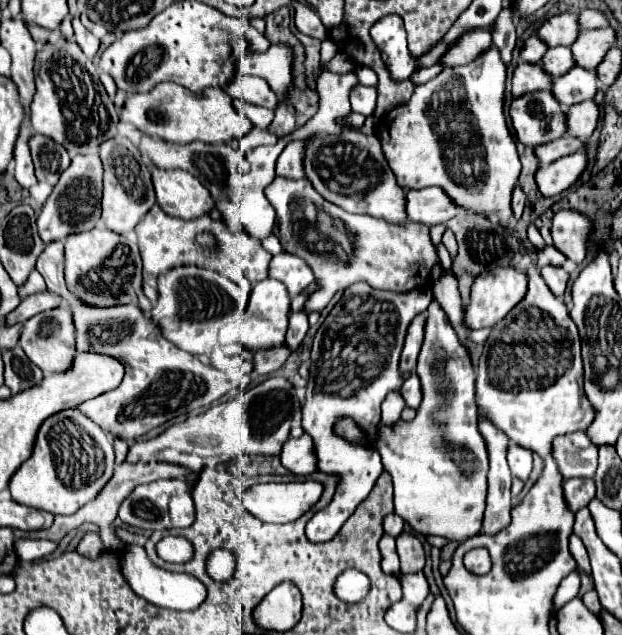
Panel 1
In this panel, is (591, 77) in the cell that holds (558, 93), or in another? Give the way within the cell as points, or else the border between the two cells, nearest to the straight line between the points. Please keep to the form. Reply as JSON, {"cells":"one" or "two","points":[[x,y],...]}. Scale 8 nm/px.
{"cells":"one","points":[[574,82]]}

